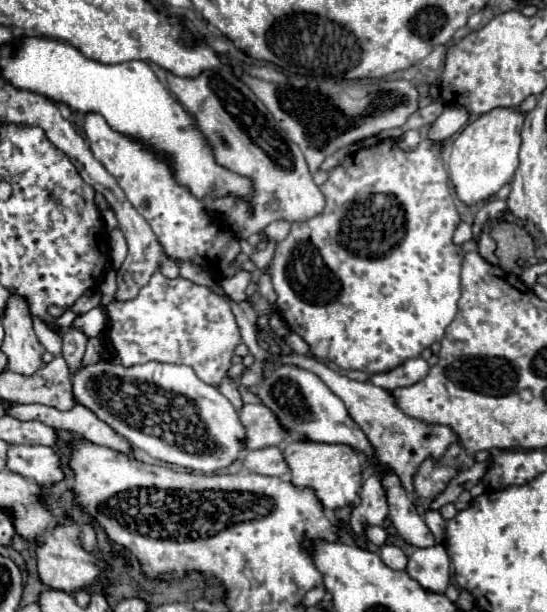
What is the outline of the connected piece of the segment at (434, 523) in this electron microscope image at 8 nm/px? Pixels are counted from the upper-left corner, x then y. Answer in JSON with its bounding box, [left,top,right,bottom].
[425,510,445,544]

